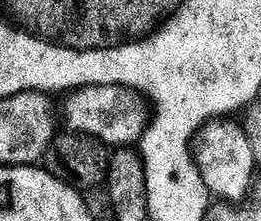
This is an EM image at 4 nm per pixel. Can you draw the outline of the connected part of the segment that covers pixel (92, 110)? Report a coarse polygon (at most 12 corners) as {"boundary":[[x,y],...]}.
{"boundary":[[122,85],[86,87],[67,129],[112,150],[140,144],[149,105]]}

